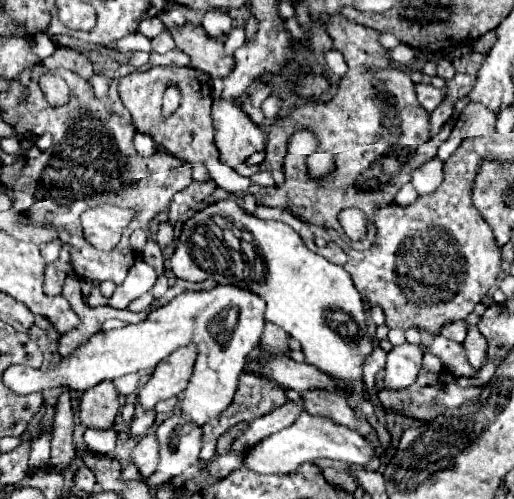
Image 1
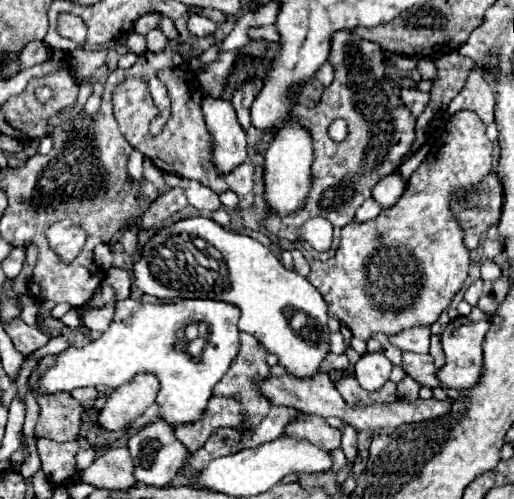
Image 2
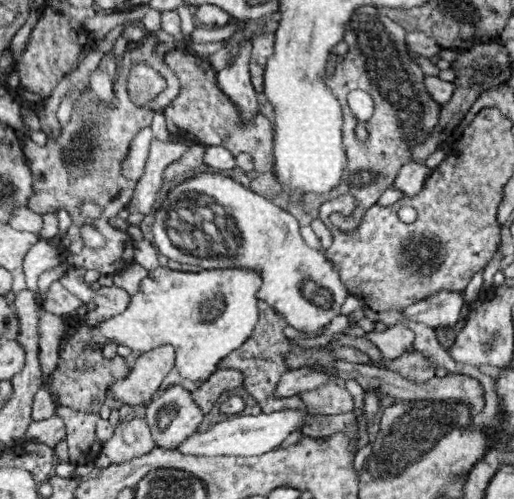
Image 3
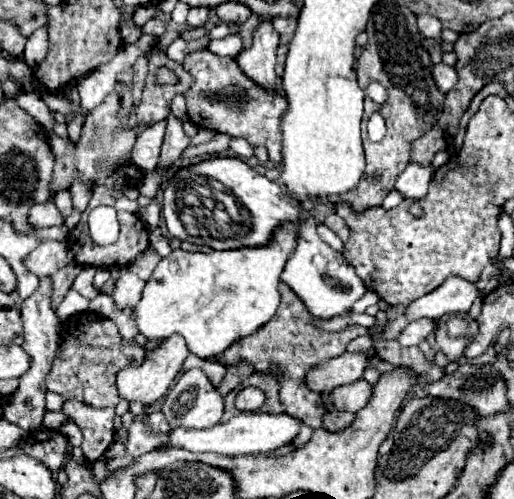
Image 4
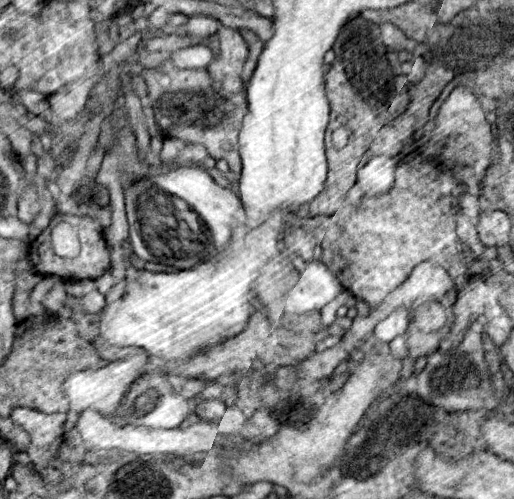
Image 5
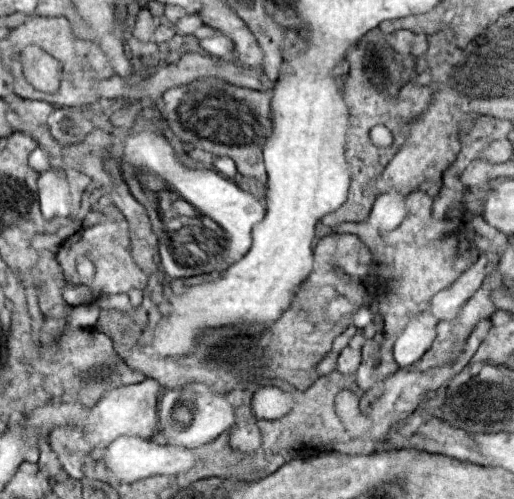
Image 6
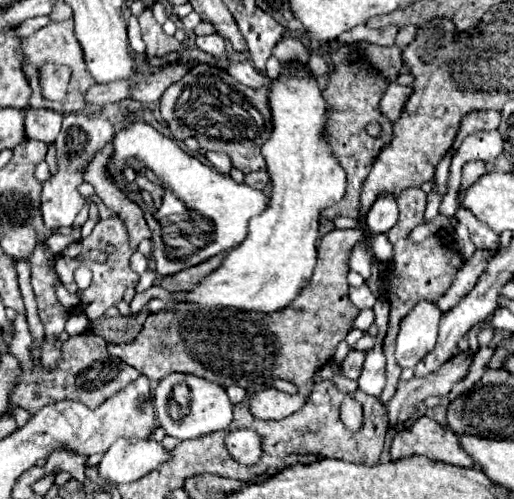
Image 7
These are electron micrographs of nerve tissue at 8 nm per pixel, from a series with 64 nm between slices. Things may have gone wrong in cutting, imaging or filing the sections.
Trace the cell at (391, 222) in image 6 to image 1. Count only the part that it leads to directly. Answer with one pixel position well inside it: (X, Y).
(429, 177)

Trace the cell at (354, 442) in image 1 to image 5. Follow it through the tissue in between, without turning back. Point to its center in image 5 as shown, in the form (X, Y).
(204, 438)

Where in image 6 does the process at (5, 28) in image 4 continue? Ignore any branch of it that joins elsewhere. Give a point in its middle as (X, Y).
(79, 86)

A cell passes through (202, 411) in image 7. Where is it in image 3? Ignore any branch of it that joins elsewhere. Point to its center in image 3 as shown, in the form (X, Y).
(172, 418)

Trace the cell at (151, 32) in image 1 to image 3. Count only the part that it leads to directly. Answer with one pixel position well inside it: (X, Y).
(163, 1)

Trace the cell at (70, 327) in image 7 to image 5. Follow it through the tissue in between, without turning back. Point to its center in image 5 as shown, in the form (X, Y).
(55, 299)

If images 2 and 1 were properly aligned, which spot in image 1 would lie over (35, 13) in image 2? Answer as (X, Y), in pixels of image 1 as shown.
(40, 4)

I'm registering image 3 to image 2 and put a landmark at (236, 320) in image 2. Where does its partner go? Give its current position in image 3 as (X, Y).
(251, 295)

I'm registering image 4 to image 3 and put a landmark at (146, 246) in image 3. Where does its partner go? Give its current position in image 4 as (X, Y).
(158, 230)

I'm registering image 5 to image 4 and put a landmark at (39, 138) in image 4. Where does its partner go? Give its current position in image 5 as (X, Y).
(7, 155)

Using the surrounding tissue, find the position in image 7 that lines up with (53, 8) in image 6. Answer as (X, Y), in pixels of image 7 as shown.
(63, 15)

